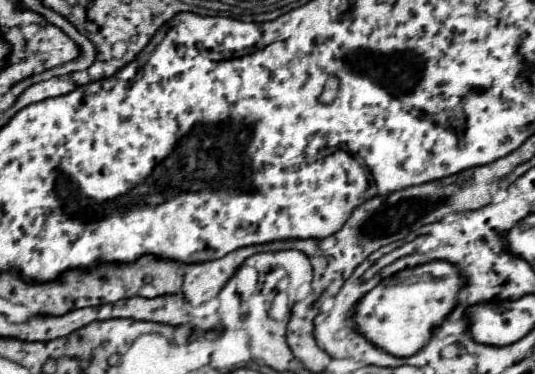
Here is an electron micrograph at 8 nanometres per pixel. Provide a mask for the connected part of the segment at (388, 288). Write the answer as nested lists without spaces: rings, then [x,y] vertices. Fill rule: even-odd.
[[[432,260],[414,268],[406,268],[370,290],[356,308],[354,320],[358,332],[392,356],[414,356],[428,344],[434,330],[448,318],[458,302],[458,292],[466,286],[464,274],[446,260]]]

